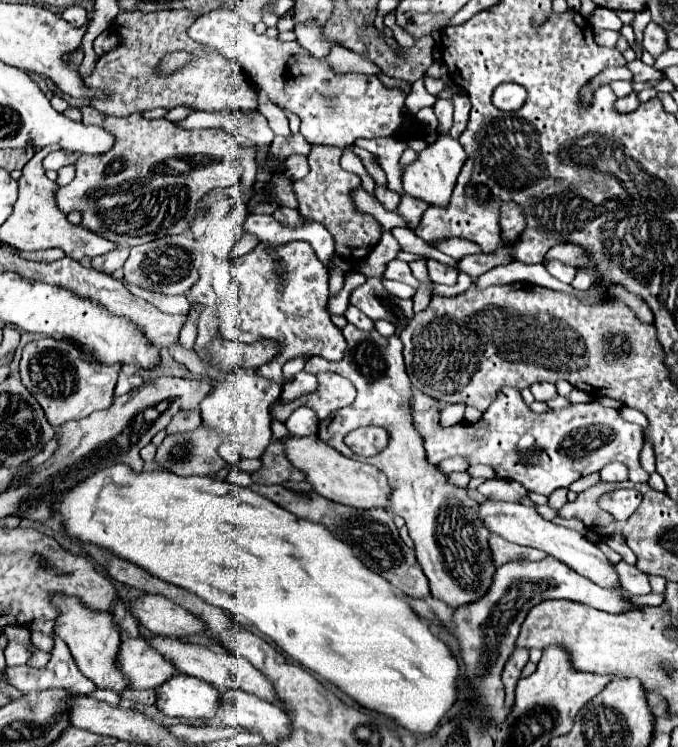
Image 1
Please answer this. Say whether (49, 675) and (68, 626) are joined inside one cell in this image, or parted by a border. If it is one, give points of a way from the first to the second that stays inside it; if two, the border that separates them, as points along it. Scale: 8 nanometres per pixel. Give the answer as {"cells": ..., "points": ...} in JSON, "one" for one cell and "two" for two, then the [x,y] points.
{"cells":"two","points":[[54,632],[67,643],[78,670],[87,679],[90,679],[90,682],[94,683],[96,690]]}

